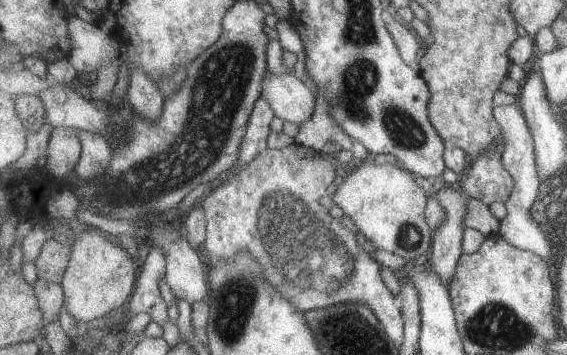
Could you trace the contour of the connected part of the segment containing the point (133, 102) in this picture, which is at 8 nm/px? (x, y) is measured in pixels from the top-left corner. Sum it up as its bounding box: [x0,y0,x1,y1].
[128,71,165,121]

